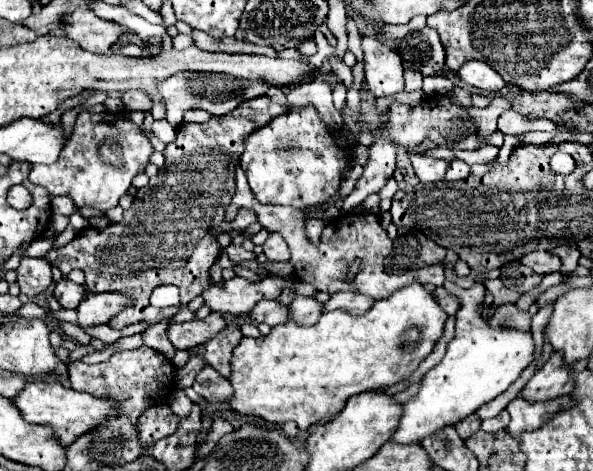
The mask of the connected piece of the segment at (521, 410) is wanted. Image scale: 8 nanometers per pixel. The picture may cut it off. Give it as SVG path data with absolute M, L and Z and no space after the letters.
M562 396L562 398L556 398L556 400L548 400L548 402L540 402L540 404L530 404L526 402L524 398L514 398L506 410L510 414L510 426L506 428L516 440L520 440L520 432L524 430L536 430L540 428L544 416L556 412L556 410L562 410L562 408L568 408L570 404L570 398L568 396Z

